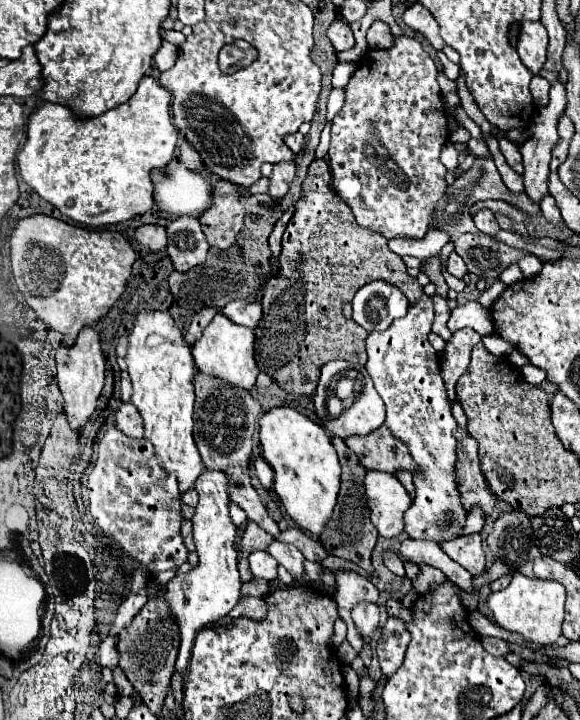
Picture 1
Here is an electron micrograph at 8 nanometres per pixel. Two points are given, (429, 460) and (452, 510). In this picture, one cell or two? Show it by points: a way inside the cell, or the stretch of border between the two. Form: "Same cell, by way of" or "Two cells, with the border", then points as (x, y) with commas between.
Same cell, by way of (448, 504)

